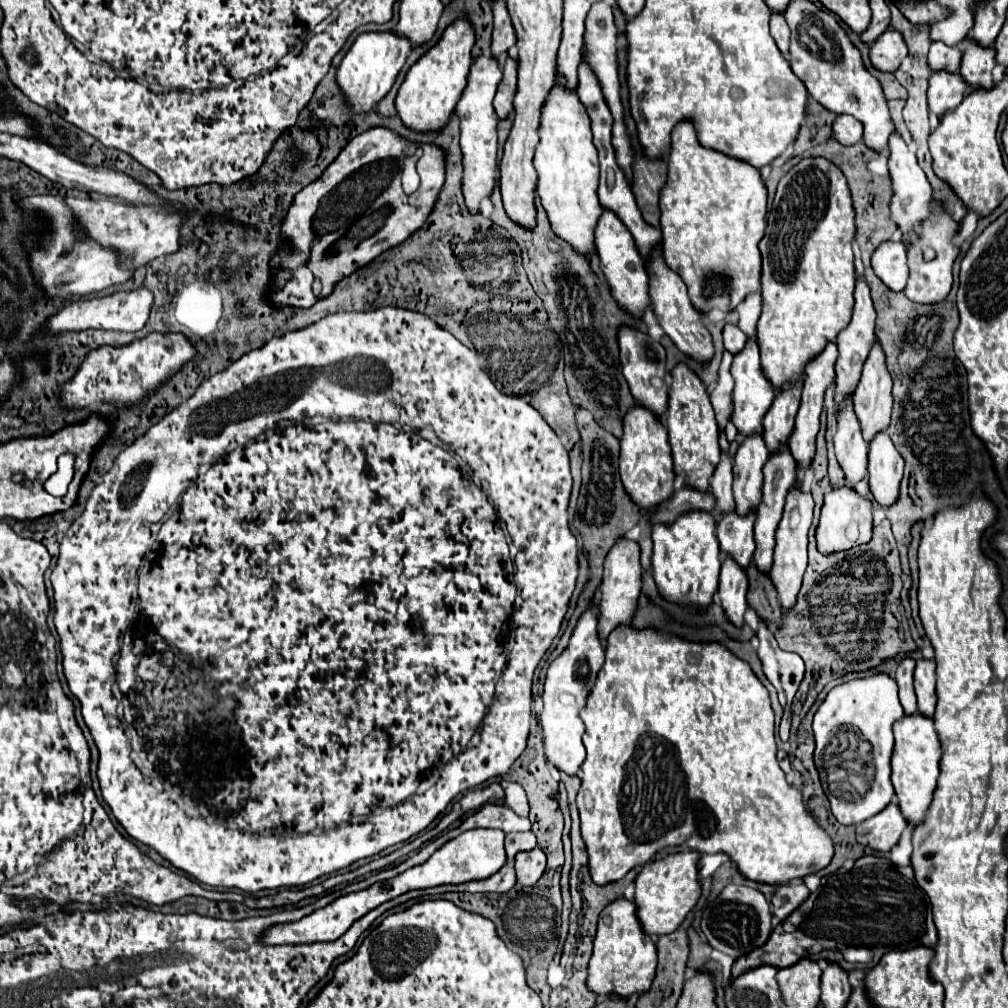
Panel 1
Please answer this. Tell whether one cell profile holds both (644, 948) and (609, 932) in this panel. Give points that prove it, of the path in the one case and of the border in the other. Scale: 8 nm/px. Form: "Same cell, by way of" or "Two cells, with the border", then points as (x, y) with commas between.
Same cell, by way of (636, 943), (621, 943)

